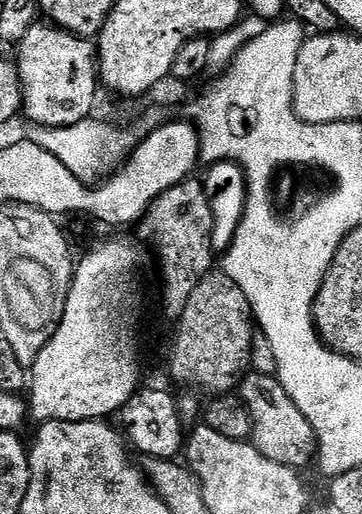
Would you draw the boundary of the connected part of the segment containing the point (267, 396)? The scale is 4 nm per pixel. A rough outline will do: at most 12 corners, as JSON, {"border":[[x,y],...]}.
{"border":[[245,372],[251,444],[297,471],[316,436],[273,375]]}

